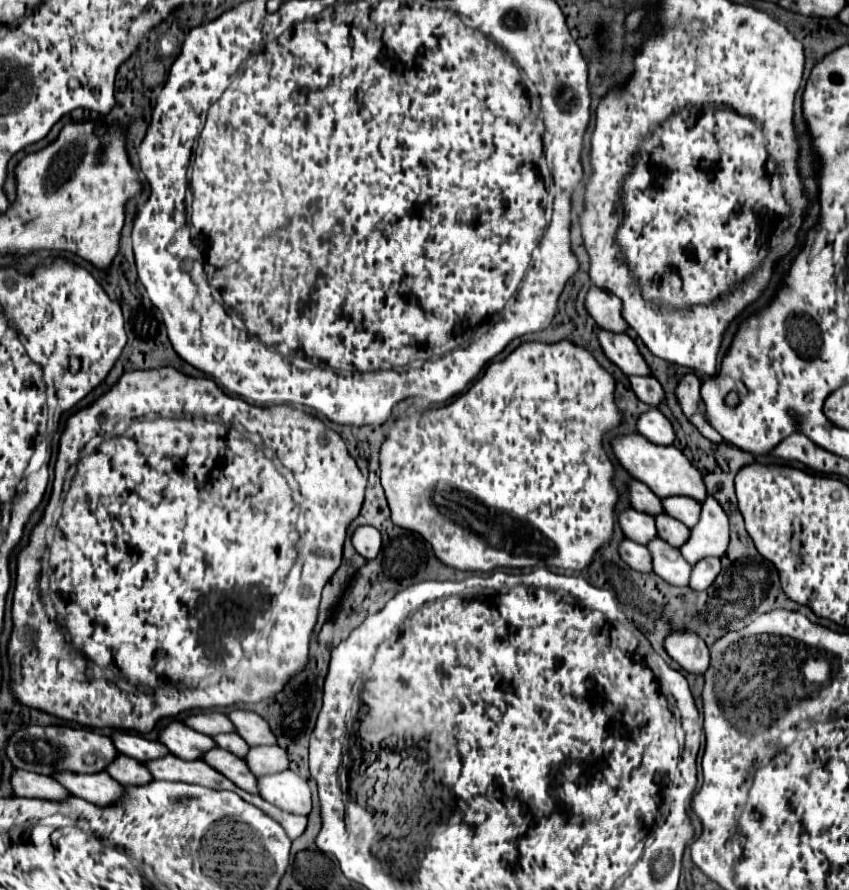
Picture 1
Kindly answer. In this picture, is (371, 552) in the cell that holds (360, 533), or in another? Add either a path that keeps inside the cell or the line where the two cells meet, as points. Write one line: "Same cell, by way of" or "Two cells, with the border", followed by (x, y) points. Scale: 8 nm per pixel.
Same cell, by way of (374, 550)

